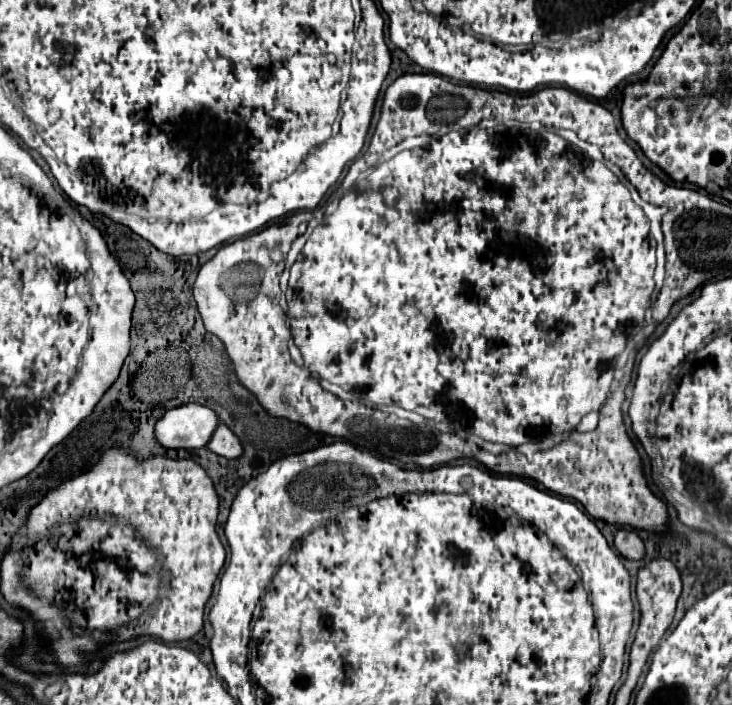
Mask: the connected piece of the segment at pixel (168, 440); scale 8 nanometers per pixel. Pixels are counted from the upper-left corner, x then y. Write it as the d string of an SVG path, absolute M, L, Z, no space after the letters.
M187 403L169 409L155 423L155 441L165 449L199 449L211 439L219 417L213 409Z

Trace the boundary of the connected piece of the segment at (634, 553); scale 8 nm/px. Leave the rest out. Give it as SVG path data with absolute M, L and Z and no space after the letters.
M617 527L615 529L615 547L617 551L627 557L627 559L641 559L643 553L645 553L645 547L643 547L643 541L639 539L639 535L629 529L629 527Z

